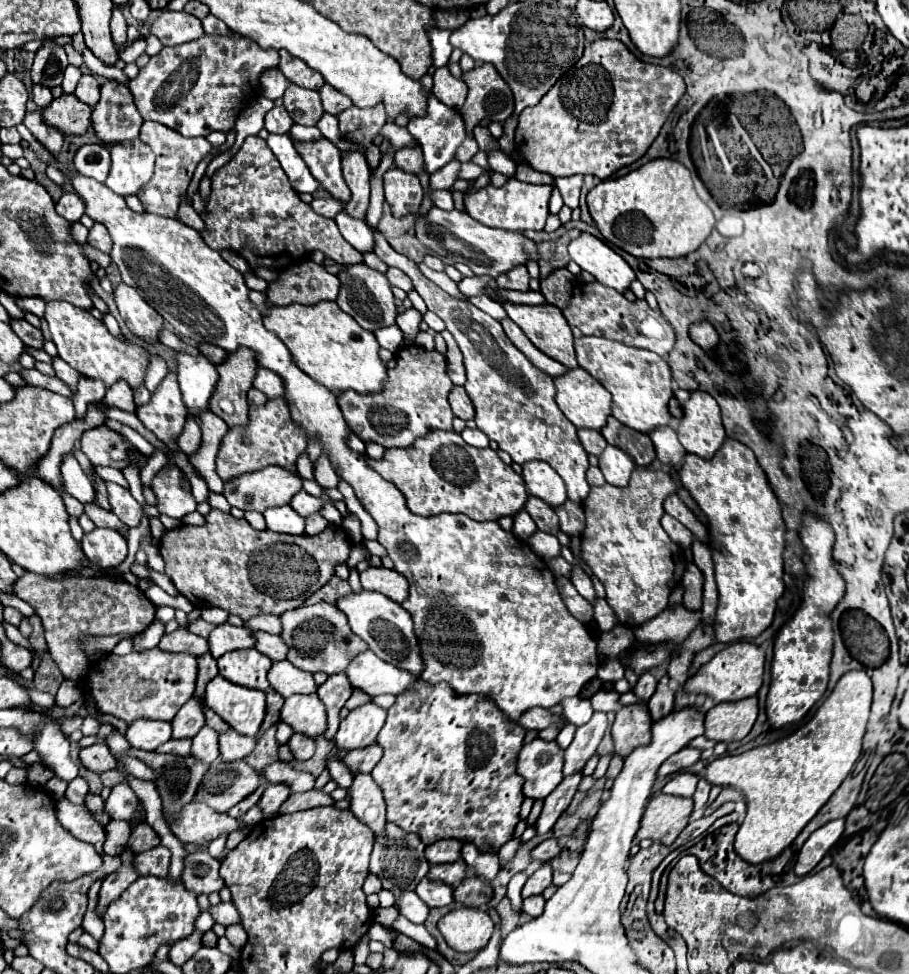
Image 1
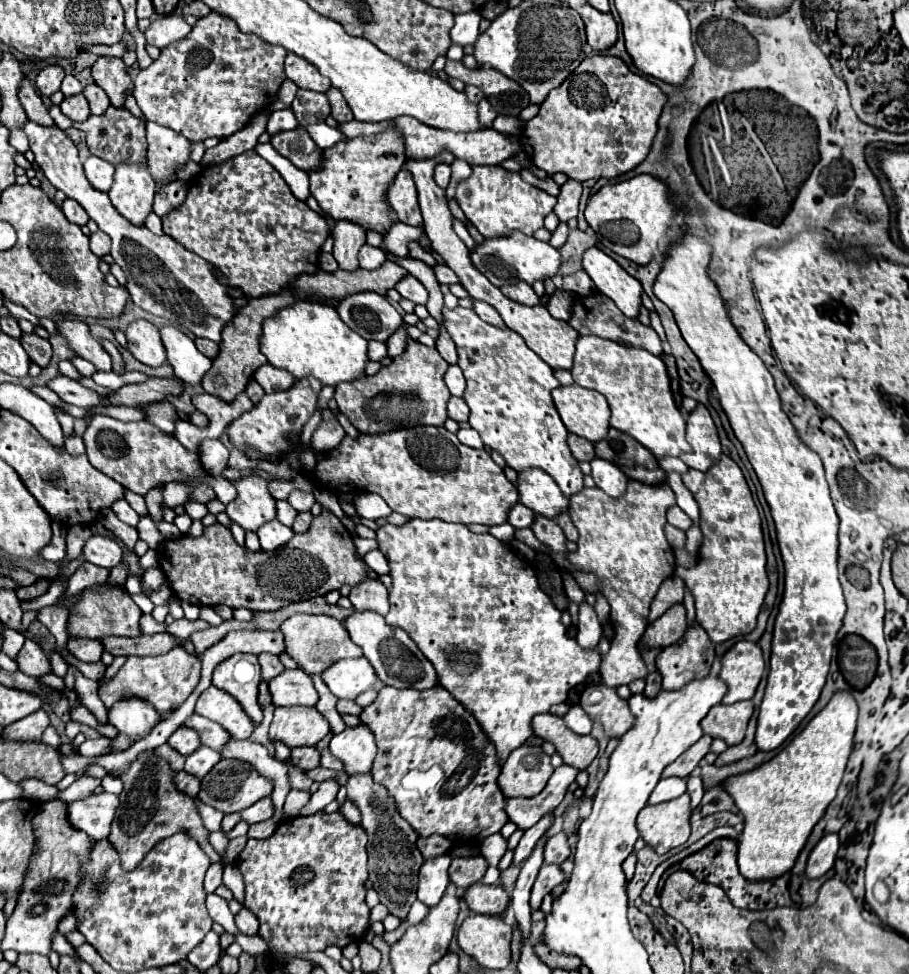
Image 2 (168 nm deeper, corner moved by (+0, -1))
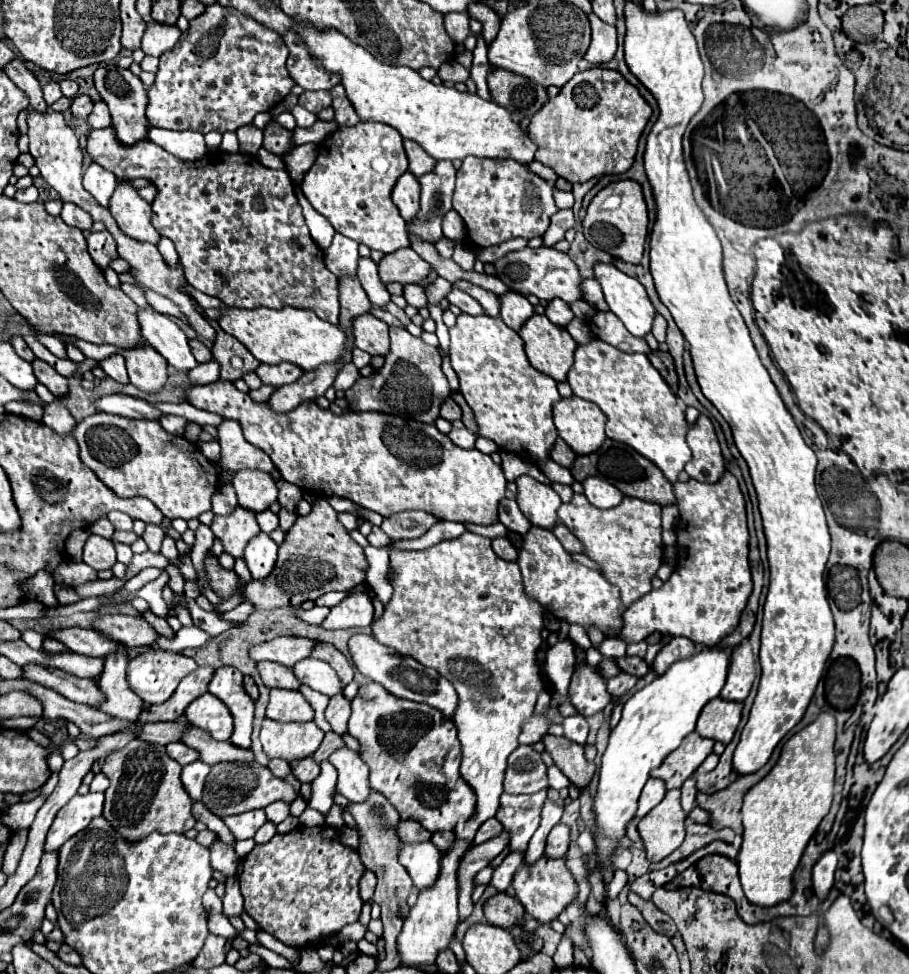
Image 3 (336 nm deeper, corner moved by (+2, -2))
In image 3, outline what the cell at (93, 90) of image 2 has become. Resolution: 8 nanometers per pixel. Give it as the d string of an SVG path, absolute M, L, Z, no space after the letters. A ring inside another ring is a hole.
M97 101L95 107L93 107L93 113L89 115L89 125L93 129L105 129L111 125L111 115L109 115L109 109L105 105L105 101Z

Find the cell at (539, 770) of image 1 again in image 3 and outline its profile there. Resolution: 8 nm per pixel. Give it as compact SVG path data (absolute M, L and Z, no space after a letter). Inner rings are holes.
M529 745L517 747L509 755L503 789L513 795L529 795L547 787L547 767L541 755Z

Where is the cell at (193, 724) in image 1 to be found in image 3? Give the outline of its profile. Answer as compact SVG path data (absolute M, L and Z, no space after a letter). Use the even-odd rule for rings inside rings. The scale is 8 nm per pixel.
M179 741L167 745L167 755L171 755L171 759L175 759L179 765L189 765L191 761L199 759L199 753L195 749L191 749Z

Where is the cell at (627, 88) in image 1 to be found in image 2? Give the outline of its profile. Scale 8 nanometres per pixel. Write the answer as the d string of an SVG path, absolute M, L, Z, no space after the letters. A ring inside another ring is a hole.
M607 54L587 56L579 64L579 68L573 70L565 78L565 82L547 96L547 100L539 106L539 114L525 122L519 144L523 152L531 158L531 162L547 174L563 172L579 182L585 182L589 178L609 180L633 170L647 158L651 142L657 134L657 120L665 102L667 96L661 92L661 88L647 78L631 72L621 58Z

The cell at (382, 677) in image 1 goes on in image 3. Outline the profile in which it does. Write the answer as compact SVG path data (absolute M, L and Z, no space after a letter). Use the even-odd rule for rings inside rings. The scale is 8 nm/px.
M307 657L307 659L295 663L293 673L303 685L307 685L307 687L311 687L311 689L315 689L315 691L319 691L327 697L343 691L341 685L339 685L337 673L325 661Z

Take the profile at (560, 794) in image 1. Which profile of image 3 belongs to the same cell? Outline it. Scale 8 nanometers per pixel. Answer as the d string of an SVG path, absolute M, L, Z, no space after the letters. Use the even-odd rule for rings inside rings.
M511 853L511 855L507 855L503 861L501 861L501 865L499 867L495 867L495 871L493 871L493 877L491 877L491 881L489 881L489 885L491 887L495 887L497 891L507 891L509 889L509 885L511 885L511 879L513 879L513 875L515 875L515 871L519 869L519 865L521 865L521 861L523 861L523 853Z

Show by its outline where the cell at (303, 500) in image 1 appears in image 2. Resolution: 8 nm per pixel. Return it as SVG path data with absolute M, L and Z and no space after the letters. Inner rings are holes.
M279 500L279 504L277 504L277 520L291 526L295 518L297 518L297 510L287 500Z

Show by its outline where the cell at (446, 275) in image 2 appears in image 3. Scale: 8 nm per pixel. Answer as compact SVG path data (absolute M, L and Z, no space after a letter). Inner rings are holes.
M457 281L455 287L461 289L461 291L465 291L465 293L469 293L477 303L481 303L485 315L489 315L489 317L499 317L501 305L499 305L499 297L497 297L495 293L485 291L483 287L477 287L477 285L467 283L467 281Z

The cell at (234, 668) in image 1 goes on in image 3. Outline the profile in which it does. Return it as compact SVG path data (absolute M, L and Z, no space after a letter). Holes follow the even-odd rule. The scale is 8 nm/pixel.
M219 667L209 683L209 693L219 697L233 717L235 731L229 737L231 745L249 749L253 729L253 701L243 689L243 673L235 667Z

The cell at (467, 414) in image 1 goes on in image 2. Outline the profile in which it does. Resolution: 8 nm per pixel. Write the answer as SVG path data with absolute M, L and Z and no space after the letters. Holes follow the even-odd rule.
M451 396L449 404L447 404L447 410L449 410L449 418L453 418L455 422L467 422L469 420L469 406L465 404L463 398L457 398L457 396Z

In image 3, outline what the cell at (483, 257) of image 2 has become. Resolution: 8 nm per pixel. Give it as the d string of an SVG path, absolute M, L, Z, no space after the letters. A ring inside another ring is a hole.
M525 247L521 251L507 253L503 259L495 261L495 269L497 269L497 277L503 283L507 283L509 287L513 287L521 293L537 295L541 301L551 301L551 299L559 297L571 305L571 303L583 299L583 291L581 291L583 277L579 275L577 265L571 261L571 257L567 253L561 253L557 249L547 249L547 247L529 249L529 247Z

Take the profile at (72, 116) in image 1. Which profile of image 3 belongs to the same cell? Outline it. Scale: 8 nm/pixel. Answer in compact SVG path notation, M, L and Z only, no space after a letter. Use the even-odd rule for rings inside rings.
M77 95L73 99L73 103L71 103L71 111L73 111L75 117L83 117L85 119L85 117L89 117L91 109L93 109L93 101L91 101L89 95Z

